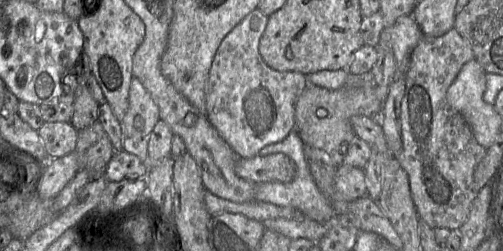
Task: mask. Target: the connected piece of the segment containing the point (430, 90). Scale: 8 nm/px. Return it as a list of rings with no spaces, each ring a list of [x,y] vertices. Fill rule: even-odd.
[[[453,27],[439,37],[423,36],[411,54],[401,103],[402,151],[395,157],[407,172],[421,221],[432,228],[459,230],[467,221],[477,193],[473,174],[487,149],[475,139],[463,116],[447,102],[446,93],[461,68],[475,59],[470,43]]]

